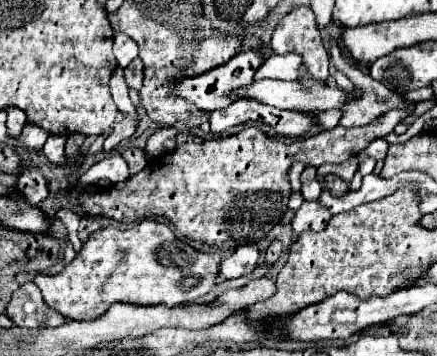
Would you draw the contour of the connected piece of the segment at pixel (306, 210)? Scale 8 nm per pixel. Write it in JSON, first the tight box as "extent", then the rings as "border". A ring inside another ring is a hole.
{"extent":[293,201,331,233],"border":[[[307,201],[307,203],[295,213],[293,229],[295,229],[295,233],[303,233],[303,231],[309,231],[309,229],[321,231],[321,229],[327,225],[329,219],[331,219],[331,213],[329,213],[327,209],[319,205],[317,201]]]}

